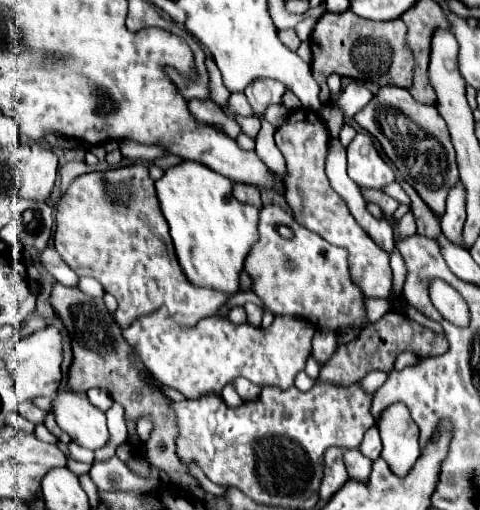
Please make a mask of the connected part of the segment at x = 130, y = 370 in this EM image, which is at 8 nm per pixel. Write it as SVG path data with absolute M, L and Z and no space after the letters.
M53 283L53 293L49 297L49 305L63 321L67 333L71 335L71 349L73 349L73 361L67 373L67 387L75 393L85 393L91 387L105 389L115 403L121 403L125 409L125 419L137 421L143 415L153 417L155 429L151 431L149 441L145 443L145 459L165 471L171 481L179 483L181 487L197 485L191 475L187 475L185 469L181 469L179 459L175 455L175 419L171 419L171 399L163 393L161 387L151 383L151 373L139 363L139 355L123 343L123 333L113 319L113 315L107 311L103 299L93 299L83 295L77 287L65 287L61 283Z

